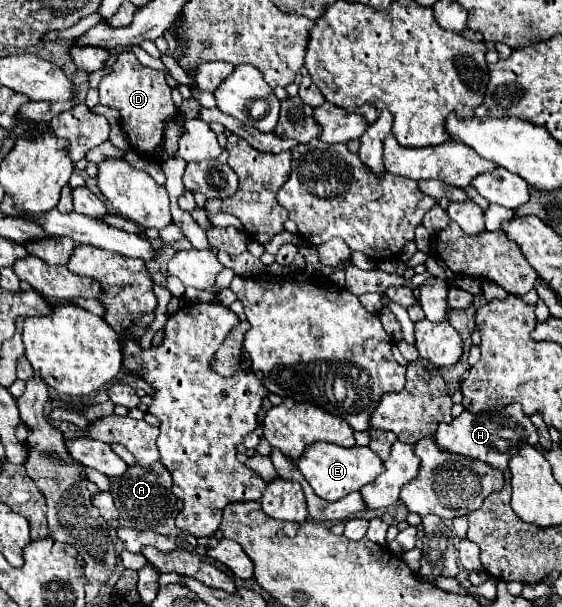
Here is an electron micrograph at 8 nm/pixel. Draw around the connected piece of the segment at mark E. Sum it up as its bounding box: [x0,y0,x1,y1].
[293,442,384,502]

